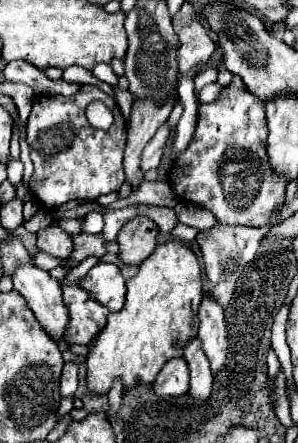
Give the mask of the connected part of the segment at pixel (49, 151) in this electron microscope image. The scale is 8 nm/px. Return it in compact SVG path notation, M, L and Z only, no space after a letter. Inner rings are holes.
M82 85L80 93L74 97L62 97L62 95L42 95L32 103L32 113L28 117L28 137L30 145L30 157L34 163L34 173L30 177L30 191L38 199L38 203L52 211L58 209L60 205L76 199L76 201L96 201L100 195L106 195L110 191L116 191L124 183L124 147L126 147L126 127L124 127L124 117L116 105L116 101L100 91L94 85ZM92 101L102 101L112 113L114 113L114 123L112 129L98 131L94 129L88 119L86 119L86 107Z

